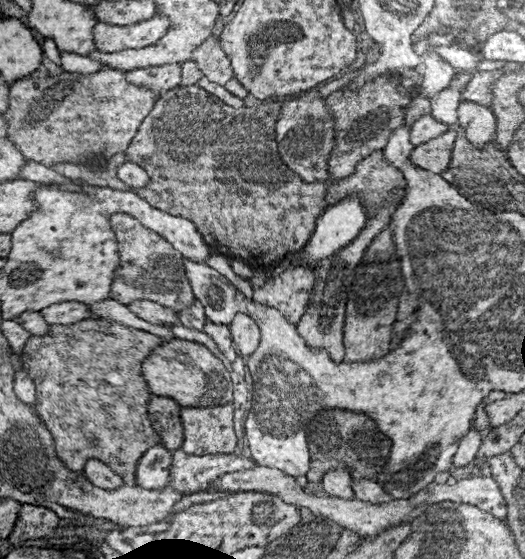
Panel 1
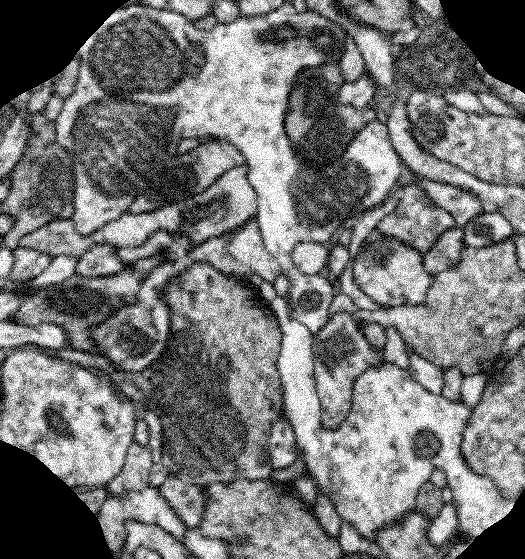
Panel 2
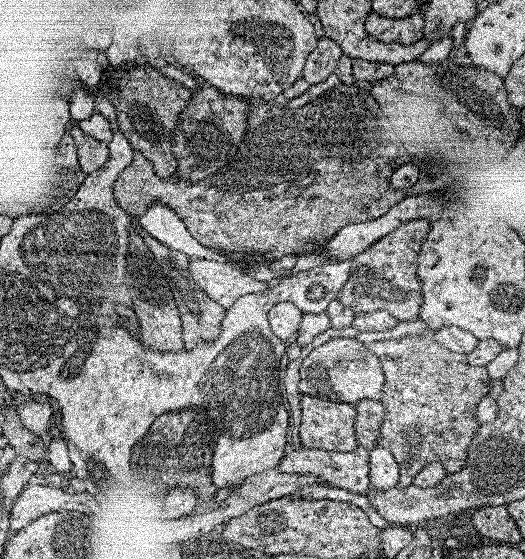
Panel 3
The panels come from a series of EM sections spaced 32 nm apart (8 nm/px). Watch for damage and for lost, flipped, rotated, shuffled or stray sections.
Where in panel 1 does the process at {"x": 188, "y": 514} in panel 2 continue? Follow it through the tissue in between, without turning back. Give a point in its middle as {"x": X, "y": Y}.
{"x": 162, "y": 79}

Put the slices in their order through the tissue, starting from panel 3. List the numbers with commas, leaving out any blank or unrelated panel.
3, 1, 2

